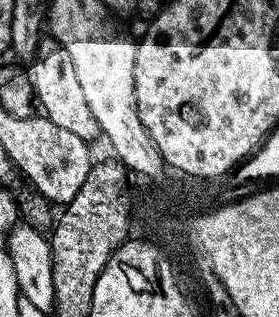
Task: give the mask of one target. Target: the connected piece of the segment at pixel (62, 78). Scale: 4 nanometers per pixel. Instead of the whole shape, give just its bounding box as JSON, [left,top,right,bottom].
[26,37,101,143]

